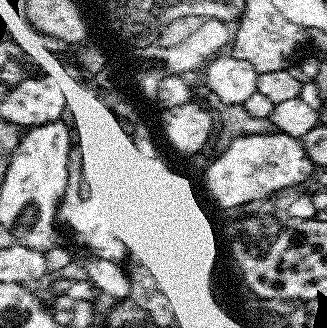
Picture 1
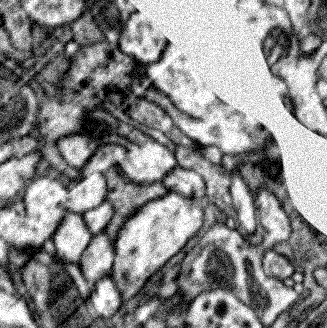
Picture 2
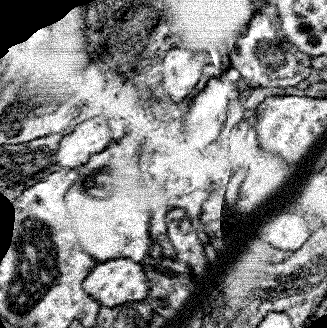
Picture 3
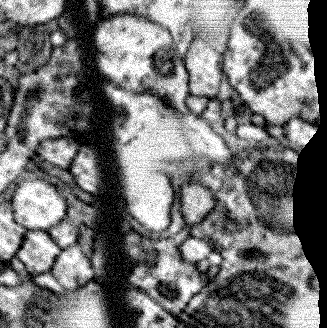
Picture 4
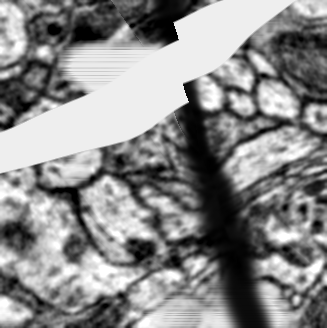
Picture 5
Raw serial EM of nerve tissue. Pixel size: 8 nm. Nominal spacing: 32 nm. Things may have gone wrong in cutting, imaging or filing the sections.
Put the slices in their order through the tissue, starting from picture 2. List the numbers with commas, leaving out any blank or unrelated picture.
2, 3, 4, 1, 5

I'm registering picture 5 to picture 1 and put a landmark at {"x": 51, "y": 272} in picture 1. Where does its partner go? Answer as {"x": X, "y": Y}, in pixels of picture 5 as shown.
{"x": 196, "y": 275}

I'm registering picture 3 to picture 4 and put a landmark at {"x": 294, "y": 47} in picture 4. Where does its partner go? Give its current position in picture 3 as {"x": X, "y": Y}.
{"x": 14, "y": 82}

